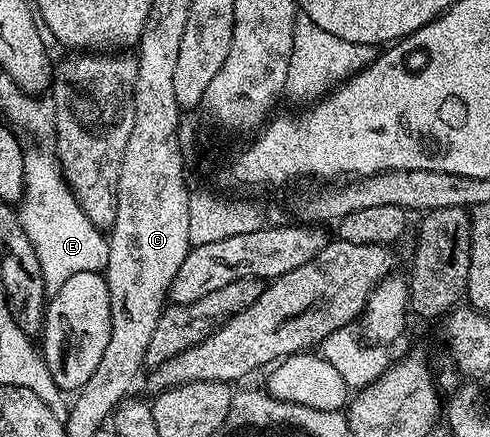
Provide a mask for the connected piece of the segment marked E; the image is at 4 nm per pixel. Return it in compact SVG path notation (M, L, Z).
M58 165L57 168L34 168L34 176L24 176L24 180L26 185L17 213L24 226L24 234L28 234L28 238L36 250L36 258L40 258L40 270L44 274L47 289L51 293L58 292L60 286L64 286L64 282L68 282L68 278L72 278L72 274L105 273L110 250L107 233L96 227L88 218L88 214L84 214L80 202L75 198L70 185L66 183L66 177L62 175L62 165Z

